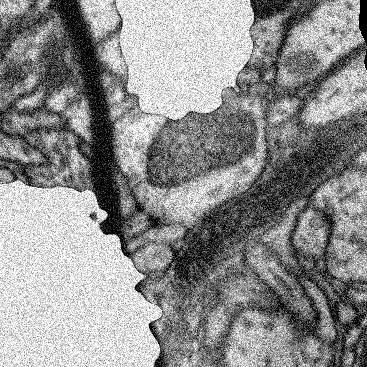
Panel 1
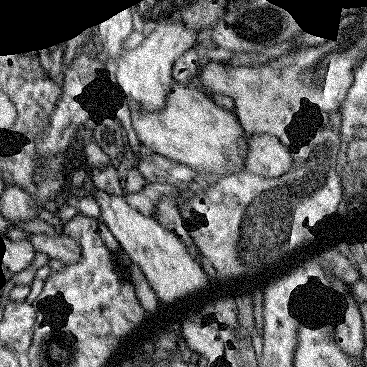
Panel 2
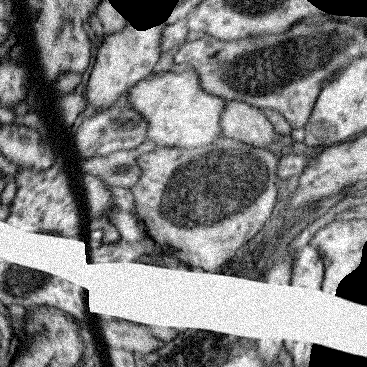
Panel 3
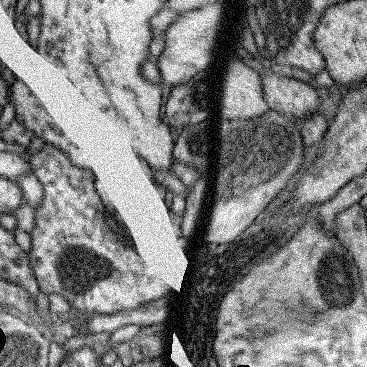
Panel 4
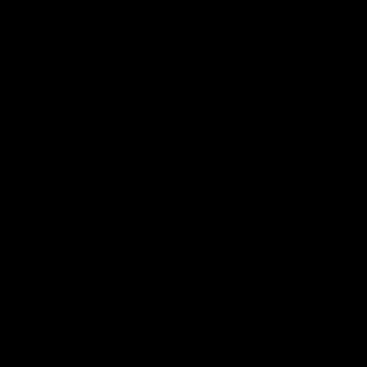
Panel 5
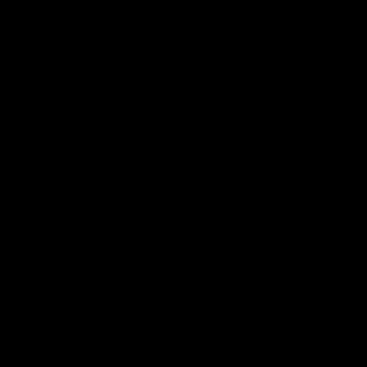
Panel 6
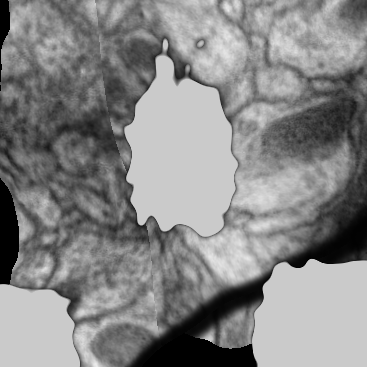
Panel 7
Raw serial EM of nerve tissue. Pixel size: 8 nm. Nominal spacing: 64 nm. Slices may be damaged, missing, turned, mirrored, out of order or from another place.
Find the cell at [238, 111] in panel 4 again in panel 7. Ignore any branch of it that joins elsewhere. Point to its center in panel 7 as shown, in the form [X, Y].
[213, 50]

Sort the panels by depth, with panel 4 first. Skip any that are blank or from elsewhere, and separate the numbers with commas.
4, 3, 1, 2, 7

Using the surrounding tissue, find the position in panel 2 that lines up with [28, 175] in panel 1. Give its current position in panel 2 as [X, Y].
[50, 269]

